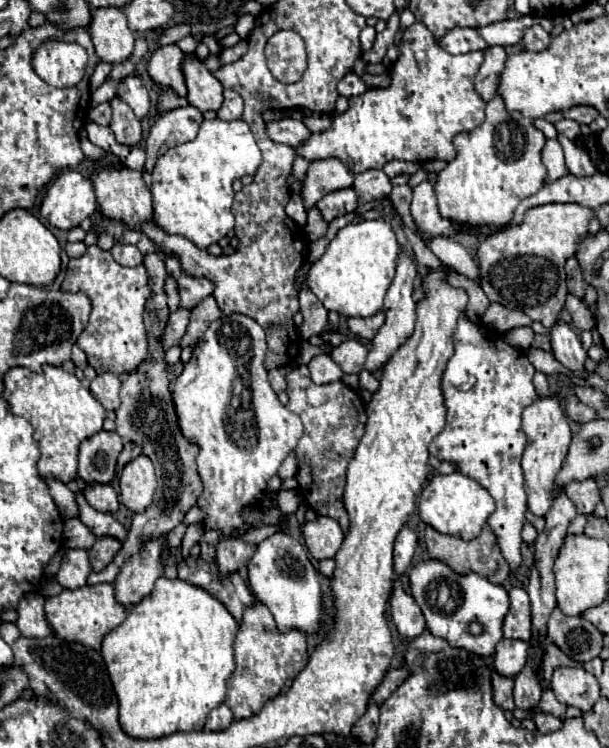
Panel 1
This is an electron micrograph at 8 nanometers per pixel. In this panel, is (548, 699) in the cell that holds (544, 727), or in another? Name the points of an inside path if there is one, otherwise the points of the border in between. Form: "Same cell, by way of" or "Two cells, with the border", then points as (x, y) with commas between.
Two cells, with the border (531, 713), (548, 713), (549, 715), (554, 715), (555, 717), (558, 717), (559, 719), (563, 720)

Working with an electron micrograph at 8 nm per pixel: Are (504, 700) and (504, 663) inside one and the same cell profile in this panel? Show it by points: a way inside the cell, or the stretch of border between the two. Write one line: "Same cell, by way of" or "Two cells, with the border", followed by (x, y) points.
Two cells, with the border (493, 671), (499, 672), (500, 674), (503, 674), (505, 677), (514, 678)

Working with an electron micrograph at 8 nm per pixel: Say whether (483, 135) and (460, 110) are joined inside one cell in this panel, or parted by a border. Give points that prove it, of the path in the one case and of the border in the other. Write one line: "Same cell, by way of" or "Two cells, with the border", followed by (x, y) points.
Two cells, with the border (447, 162), (453, 161), (456, 157), (455, 146), (452, 144), (453, 137), (457, 133), (472, 131), (485, 121), (487, 102)

